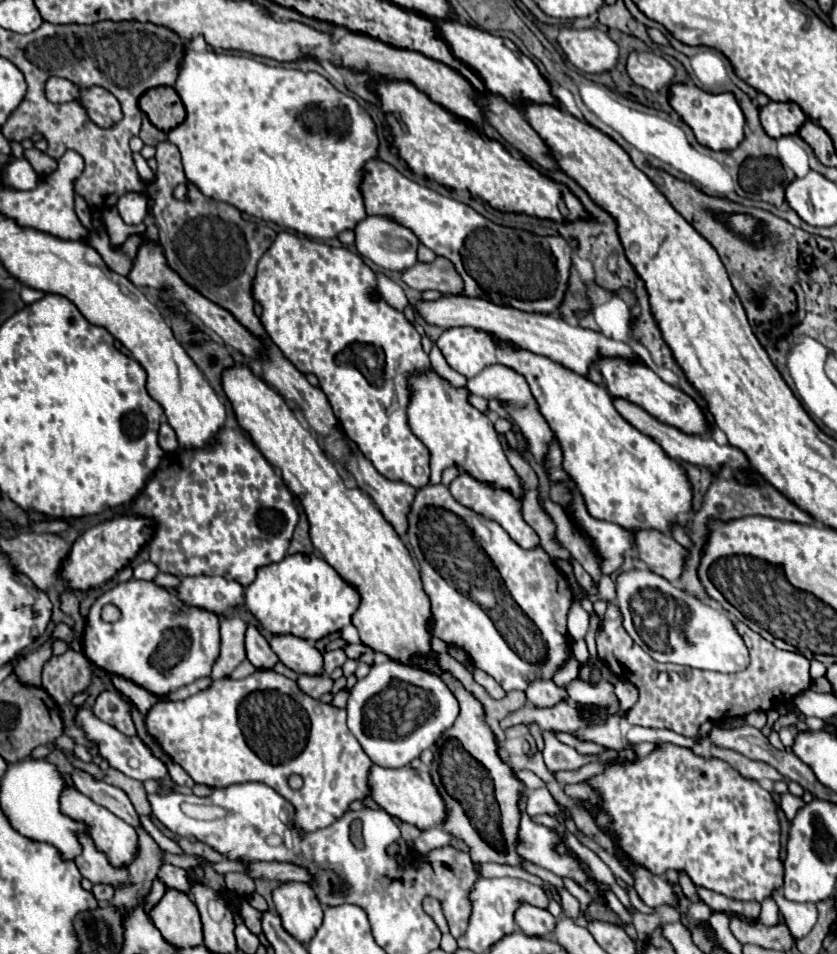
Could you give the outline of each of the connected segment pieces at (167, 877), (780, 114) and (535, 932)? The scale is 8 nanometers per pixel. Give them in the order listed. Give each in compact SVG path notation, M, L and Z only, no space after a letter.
M162 866L158 870L158 880L164 882L166 888L174 888L178 892L184 892L184 894L192 894L192 886L190 886L190 880L188 880L188 872L184 868L176 868L176 866Z
M768 102L760 108L760 122L768 136L780 138L786 134L796 134L806 122L806 116L794 102Z
M522 904L516 910L516 924L518 928L526 934L526 936L544 936L544 938L552 938L554 928L556 928L556 918L542 908L530 906L530 904Z

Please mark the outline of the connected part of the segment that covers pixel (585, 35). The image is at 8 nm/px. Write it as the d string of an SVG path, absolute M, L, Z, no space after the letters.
M562 28L558 34L558 44L562 46L566 58L586 74L610 72L618 62L616 42L598 28Z

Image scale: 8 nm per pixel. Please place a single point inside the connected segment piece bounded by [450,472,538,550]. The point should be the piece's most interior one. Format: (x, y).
(499, 505)

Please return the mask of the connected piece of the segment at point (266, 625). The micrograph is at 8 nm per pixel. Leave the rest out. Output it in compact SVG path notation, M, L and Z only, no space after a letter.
M294 554L282 562L258 570L256 580L246 588L246 606L266 634L292 634L304 640L320 640L350 624L358 608L358 592L316 554Z

